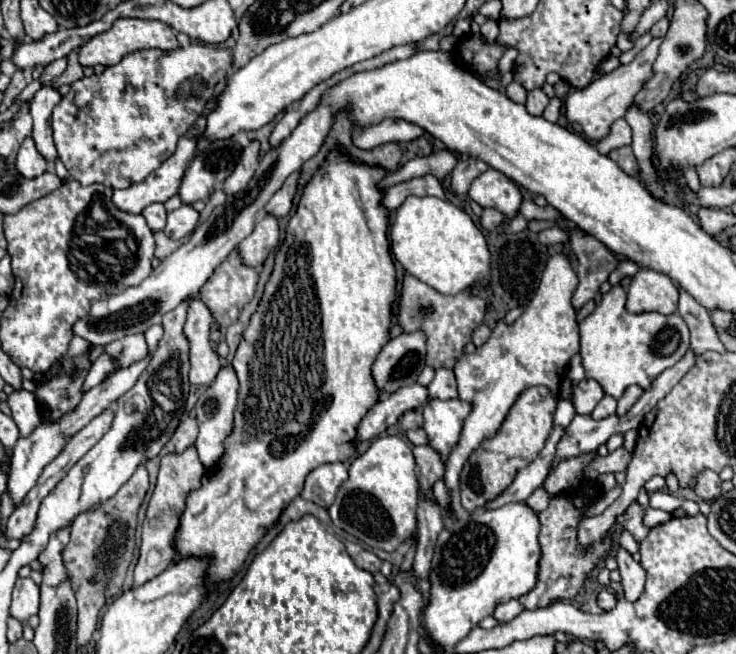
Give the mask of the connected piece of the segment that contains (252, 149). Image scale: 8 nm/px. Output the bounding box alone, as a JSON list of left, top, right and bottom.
[224,142,260,196]

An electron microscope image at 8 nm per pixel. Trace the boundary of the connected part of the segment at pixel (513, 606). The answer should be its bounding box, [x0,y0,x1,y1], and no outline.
[492,600,524,622]

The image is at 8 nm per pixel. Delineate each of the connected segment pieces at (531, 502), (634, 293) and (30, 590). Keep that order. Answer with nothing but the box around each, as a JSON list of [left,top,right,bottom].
[[526,488,552,512],[626,268,678,314],[10,578,40,622]]

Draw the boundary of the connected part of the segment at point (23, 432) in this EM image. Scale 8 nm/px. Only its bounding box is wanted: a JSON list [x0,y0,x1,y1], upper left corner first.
[8,390,40,436]

